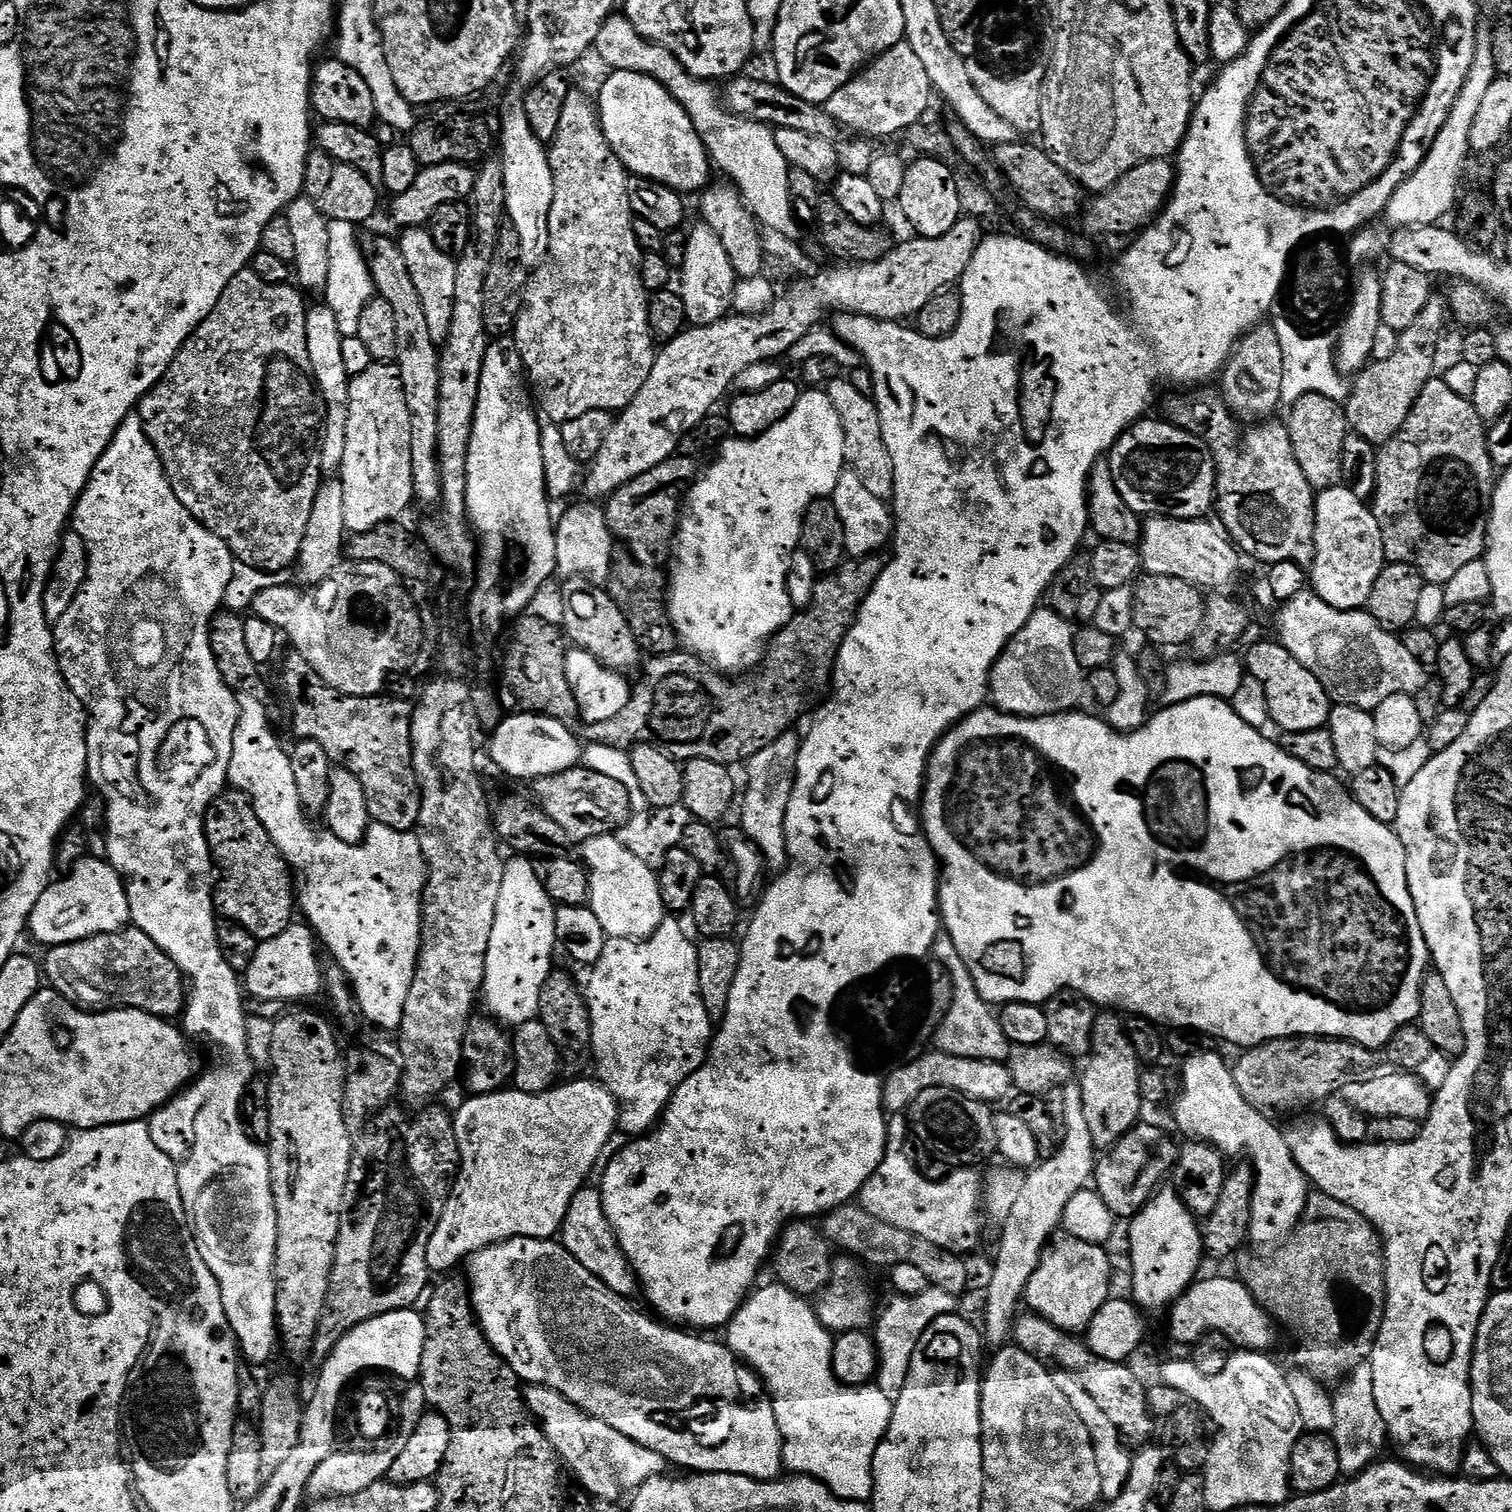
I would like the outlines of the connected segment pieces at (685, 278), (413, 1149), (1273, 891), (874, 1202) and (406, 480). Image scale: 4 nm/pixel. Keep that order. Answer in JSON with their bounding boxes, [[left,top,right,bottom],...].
[[678,222,738,325],[310,1107,460,1362],[922,696,1430,1050],[858,1114,982,1254],[338,362,413,534]]

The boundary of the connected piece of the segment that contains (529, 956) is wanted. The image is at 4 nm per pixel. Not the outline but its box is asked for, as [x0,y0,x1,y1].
[482,855,557,1026]

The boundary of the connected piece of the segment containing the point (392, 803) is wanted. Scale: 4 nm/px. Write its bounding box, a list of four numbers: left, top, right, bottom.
[284,650,420,832]

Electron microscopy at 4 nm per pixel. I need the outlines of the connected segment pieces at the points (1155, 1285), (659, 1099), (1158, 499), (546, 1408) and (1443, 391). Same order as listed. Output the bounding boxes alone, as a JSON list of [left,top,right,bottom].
[[1128,1190,1202,1309],[586,918,714,1138],[1106,420,1216,520],[523,1384,670,1501],[1370,378,1498,584]]

